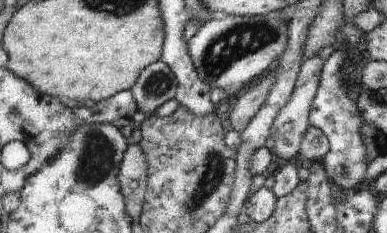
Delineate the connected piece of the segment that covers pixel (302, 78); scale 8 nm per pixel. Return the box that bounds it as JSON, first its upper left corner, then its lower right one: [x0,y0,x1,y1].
[270,54,325,168]

